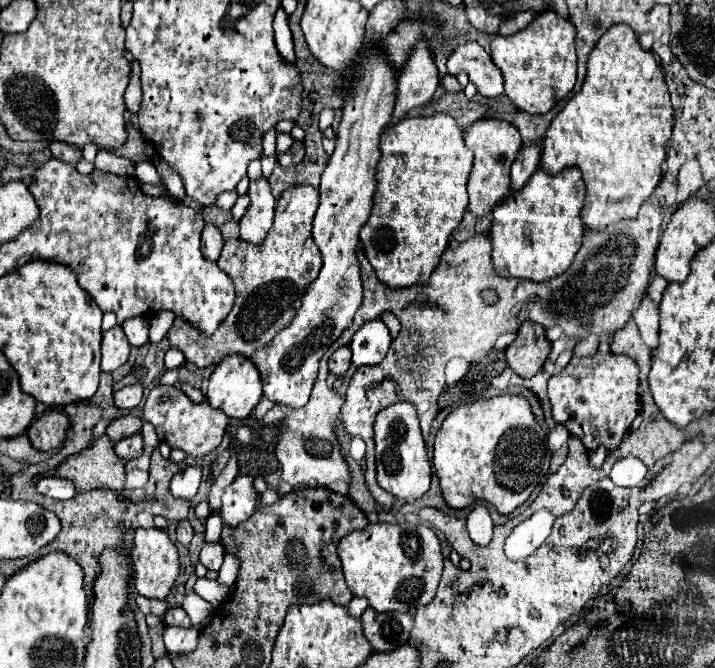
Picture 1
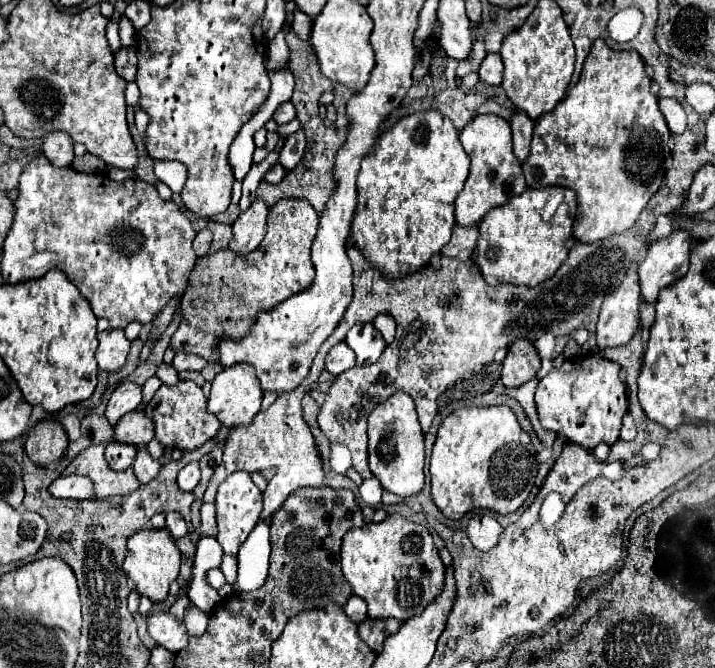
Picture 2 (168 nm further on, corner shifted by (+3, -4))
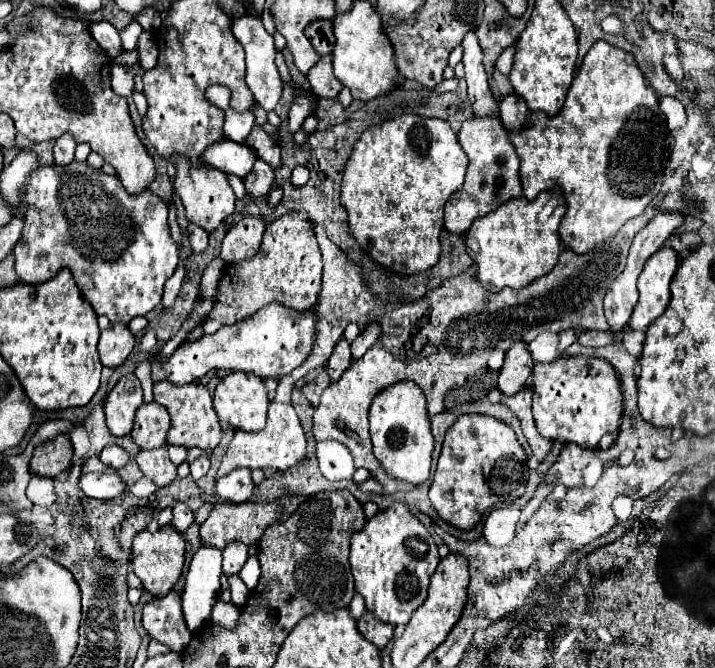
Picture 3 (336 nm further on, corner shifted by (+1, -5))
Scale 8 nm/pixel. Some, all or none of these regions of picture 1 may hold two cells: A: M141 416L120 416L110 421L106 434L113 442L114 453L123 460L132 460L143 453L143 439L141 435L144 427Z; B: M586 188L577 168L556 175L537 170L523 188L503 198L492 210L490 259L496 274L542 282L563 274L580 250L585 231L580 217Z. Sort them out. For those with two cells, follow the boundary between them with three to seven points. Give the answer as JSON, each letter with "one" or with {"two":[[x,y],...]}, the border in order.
{"A":{"two":[[140,433],[128,435],[113,443]]},"B":"one"}

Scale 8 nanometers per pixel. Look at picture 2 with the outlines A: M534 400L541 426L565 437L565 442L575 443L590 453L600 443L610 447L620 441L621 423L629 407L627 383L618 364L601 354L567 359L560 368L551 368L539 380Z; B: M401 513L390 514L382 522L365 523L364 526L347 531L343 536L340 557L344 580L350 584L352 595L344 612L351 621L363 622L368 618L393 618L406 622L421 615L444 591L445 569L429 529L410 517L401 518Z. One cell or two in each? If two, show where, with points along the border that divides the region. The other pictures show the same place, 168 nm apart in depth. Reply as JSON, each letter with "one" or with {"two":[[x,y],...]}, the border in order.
{"A":"one","B":{"two":[[352,595],[358,595],[365,602],[368,616]]}}

